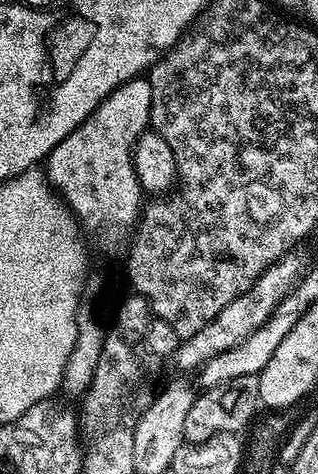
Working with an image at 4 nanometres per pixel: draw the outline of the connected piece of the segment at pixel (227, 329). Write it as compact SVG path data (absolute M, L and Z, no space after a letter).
M286 256L267 267L253 281L252 288L240 294L235 300L231 300L231 304L227 304L227 308L223 308L223 312L219 312L215 316L215 320L211 320L211 324L203 324L203 328L199 328L199 332L195 332L195 336L182 341L177 347L175 366L177 362L177 366L181 370L201 368L212 357L247 340L247 336L251 336L251 332L255 328L259 328L269 319L275 307L297 285L299 273L297 274L297 266L291 259L292 257Z

